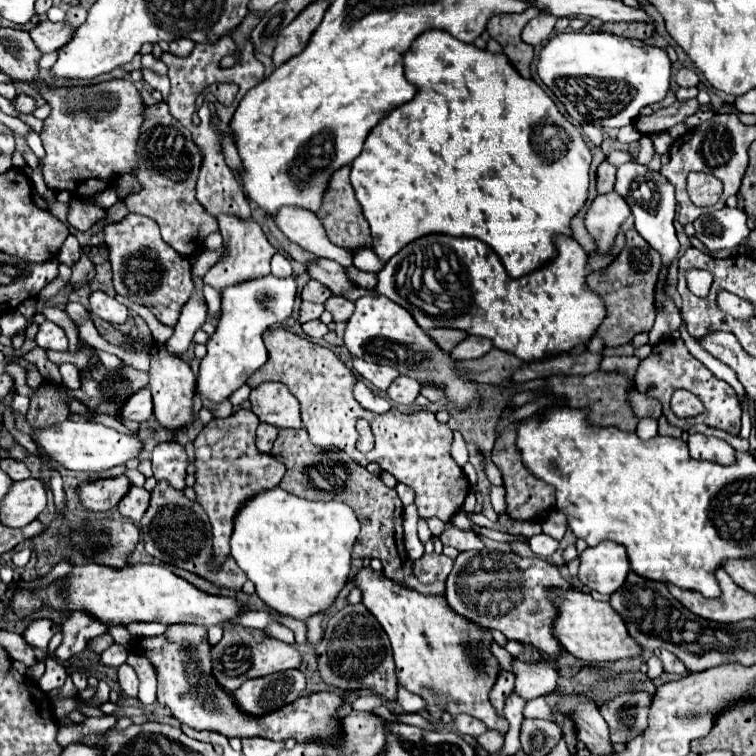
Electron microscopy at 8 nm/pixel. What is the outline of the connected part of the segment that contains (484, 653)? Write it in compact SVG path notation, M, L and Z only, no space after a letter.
M361 568L355 586L363 592L363 604L381 622L391 640L399 684L421 696L427 704L425 710L433 718L439 720L443 712L451 716L469 714L481 720L489 730L497 730L503 736L507 734L507 720L499 716L489 702L489 690L499 670L499 662L489 652L489 632L483 632L479 624L455 614L445 598L423 596L371 568Z

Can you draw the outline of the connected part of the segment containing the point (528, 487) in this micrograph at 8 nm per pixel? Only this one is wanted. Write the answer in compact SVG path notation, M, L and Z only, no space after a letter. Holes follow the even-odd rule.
M507 426L505 432L497 438L495 446L493 446L493 454L491 460L497 464L497 468L503 474L503 486L507 490L507 508L505 514L513 520L523 520L523 522L535 522L543 516L543 512L551 512L555 508L555 498L553 498L553 490L549 484L541 482L539 478L535 478L533 474L529 474L529 470L525 470L525 464L521 462L521 452L517 450L517 426ZM543 492L545 492L545 500L543 500Z

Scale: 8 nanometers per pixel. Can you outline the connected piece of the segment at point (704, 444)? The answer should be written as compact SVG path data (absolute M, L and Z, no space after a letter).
M691 434L687 444L689 444L689 454L695 460L713 460L719 464L735 462L735 450L725 440L705 434Z

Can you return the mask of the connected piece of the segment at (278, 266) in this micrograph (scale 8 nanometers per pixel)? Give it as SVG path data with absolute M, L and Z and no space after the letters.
M277 252L277 254L271 258L271 272L273 272L275 276L281 276L281 278L291 276L291 264L289 264L289 260L287 260L285 254Z

